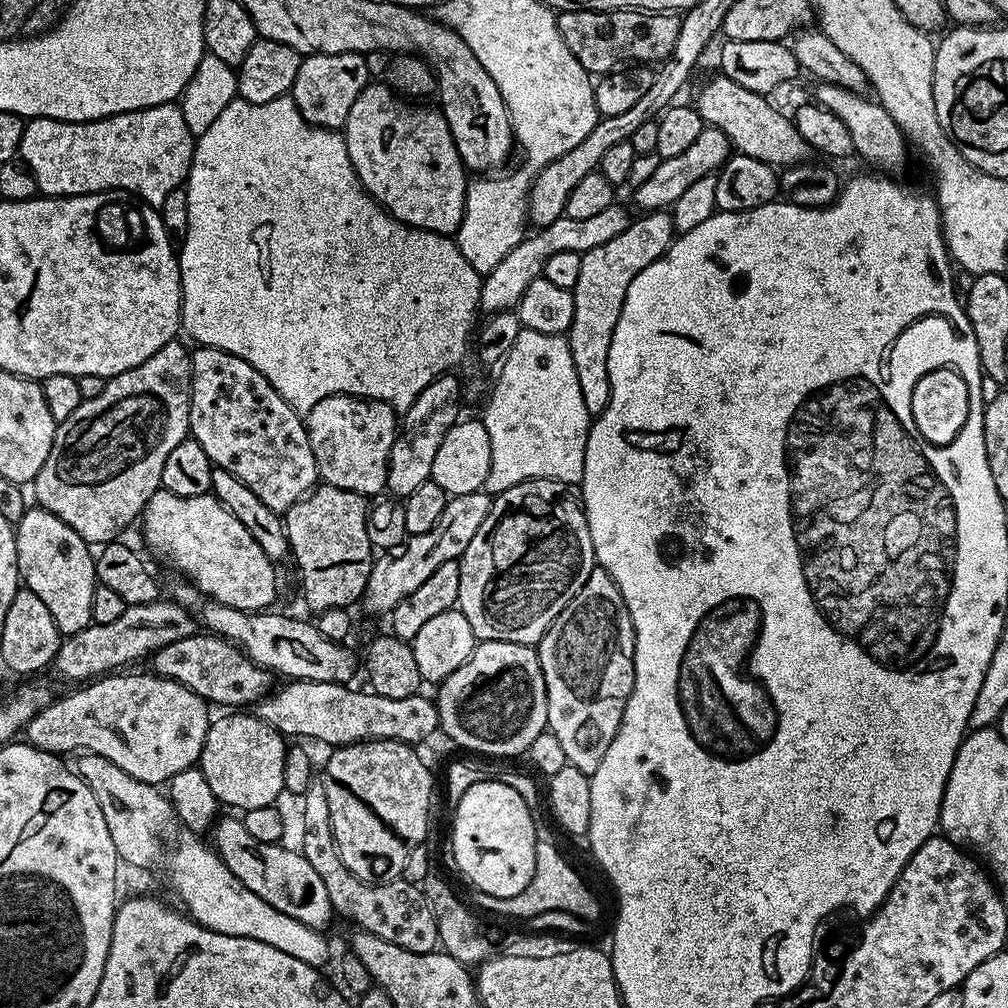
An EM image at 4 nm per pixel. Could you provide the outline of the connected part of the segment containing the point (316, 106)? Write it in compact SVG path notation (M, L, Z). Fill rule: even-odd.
M361 53L313 54L301 59L290 95L308 124L340 130L350 114L350 106L354 106L354 98L358 98L369 83L370 77Z

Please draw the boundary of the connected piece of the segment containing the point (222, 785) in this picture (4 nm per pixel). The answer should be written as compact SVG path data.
M255 714L224 715L228 716L220 716L217 720L215 717L209 723L198 765L206 782L210 782L210 790L214 790L221 805L229 804L239 810L275 805L284 792L282 770L288 753L285 737Z

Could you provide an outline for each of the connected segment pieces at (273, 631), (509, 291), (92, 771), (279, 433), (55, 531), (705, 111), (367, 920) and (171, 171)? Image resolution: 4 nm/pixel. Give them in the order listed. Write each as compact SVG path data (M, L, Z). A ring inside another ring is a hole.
M179 582L172 588L171 599L192 613L201 625L204 624L213 636L221 636L236 645L244 655L249 656L258 666L268 669L277 677L288 680L313 680L331 684L348 684L351 676L358 672L358 656L343 643L328 640L316 629L315 623L295 620L283 616L277 610L263 612L243 612L231 608L217 600L200 595L196 587L187 582Z
M613 202L610 206L606 206L606 210L590 218L570 218L562 215L554 222L550 222L550 226L533 231L533 236L532 233L525 235L524 241L514 246L514 250L510 250L510 254L506 254L506 258L502 258L502 262L498 262L498 266L494 266L494 270L490 270L481 279L479 311L495 314L515 309L522 294L526 294L526 286L530 286L534 278L544 274L544 267L551 256L559 252L583 254L594 250L594 246L602 246L605 242L610 242L610 238L622 234L622 230L626 230L629 222L630 215L628 216L627 210L620 202Z
M84 754L79 760L78 771L90 786L94 798L98 798L98 807L102 809L102 818L106 818L117 857L136 868L148 868L158 863L160 835L164 832L164 824L174 820L172 801L157 785L130 778L126 770L118 770L118 766L106 758Z
M200 346L195 350L197 352L193 351L191 353L192 397L190 398L190 414L188 415L191 439L196 440L198 446L202 446L202 450L206 450L206 454L210 457L215 467L222 470L230 470L234 474L234 478L246 482L246 486L250 486L250 490L254 490L254 494L258 494L258 498L262 498L262 502L266 502L266 506L270 506L270 510L277 514L288 512L290 506L297 504L303 496L307 496L318 484L314 451L310 448L310 438L307 436L305 421L302 419L301 413L295 412L282 398L282 394L278 394L278 390L274 390L274 386L270 386L270 382L266 382L266 378L262 378L262 374L258 374L258 370L254 370L254 366L250 366L250 362L242 362L242 358L217 348Z
M39 506L29 507L14 527L18 570L23 587L42 598L61 637L78 634L92 623L90 602L98 583L93 549L81 536L74 534L74 530L70 530L70 526L62 522L62 518Z
M716 74L713 80L708 80L700 88L700 93L696 96L694 107L707 125L719 129L727 137L729 145L739 155L758 158L758 162L766 162L773 166L791 166L793 164L805 163L813 155L811 146L798 134L796 121L791 115L783 114L774 106L763 93L747 90L744 86L739 86L736 82L731 82L722 74Z
M313 782L302 797L304 809L300 812L300 844L298 850L314 866L314 870L326 885L330 894L333 913L345 916L359 931L369 932L386 942L394 942L402 950L411 952L434 952L438 948L438 926L430 910L423 887L409 884L401 878L385 884L362 882L342 862L336 849L332 823L330 822L330 802L326 802L323 783Z
M173 102L85 124L37 116L25 123L18 156L34 174L43 195L90 196L121 188L152 204L148 206L158 206L166 202L170 190L187 181L193 147L186 118L179 103Z

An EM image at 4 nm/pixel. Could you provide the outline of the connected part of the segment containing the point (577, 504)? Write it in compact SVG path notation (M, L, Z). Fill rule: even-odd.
M527 480L518 486L510 486L510 490L499 493L493 499L490 514L486 514L486 522L482 522L482 526L478 526L478 534L474 534L474 539L460 555L458 563L460 577L458 578L456 602L460 612L466 614L466 622L470 622L470 630L474 630L477 641L501 640L502 642L518 642L529 646L539 645L546 630L554 622L554 618L558 618L558 614L562 614L562 610L568 605L570 598L574 598L574 594L578 594L578 590L582 590L582 586L586 586L586 578L590 578L592 569L597 567L594 546L590 538L588 515L584 513L583 499L574 491L573 485L563 484L557 480Z

